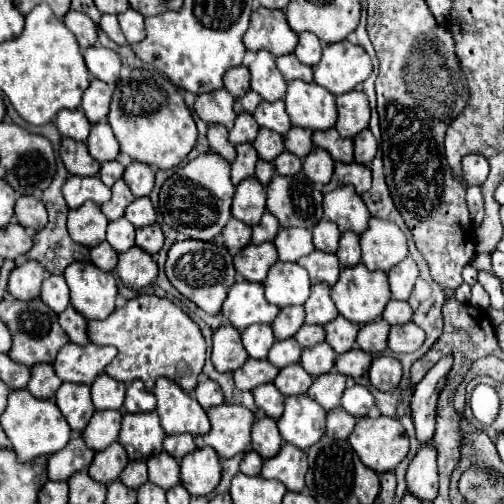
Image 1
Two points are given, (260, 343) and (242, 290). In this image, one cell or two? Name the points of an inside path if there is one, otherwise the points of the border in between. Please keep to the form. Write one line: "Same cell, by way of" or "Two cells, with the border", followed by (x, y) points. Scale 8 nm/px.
Two cells, with the border (241, 333), (244, 333), (246, 331), (246, 328), (248, 328), (248, 326), (252, 326), (252, 324), (262, 323), (271, 325)

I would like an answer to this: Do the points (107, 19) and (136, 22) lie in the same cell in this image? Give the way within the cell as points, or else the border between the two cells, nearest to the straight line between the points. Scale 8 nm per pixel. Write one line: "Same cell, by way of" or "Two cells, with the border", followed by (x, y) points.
Two cells, with the border (117, 15), (120, 28), (122, 29), (124, 36), (128, 39), (129, 45)

